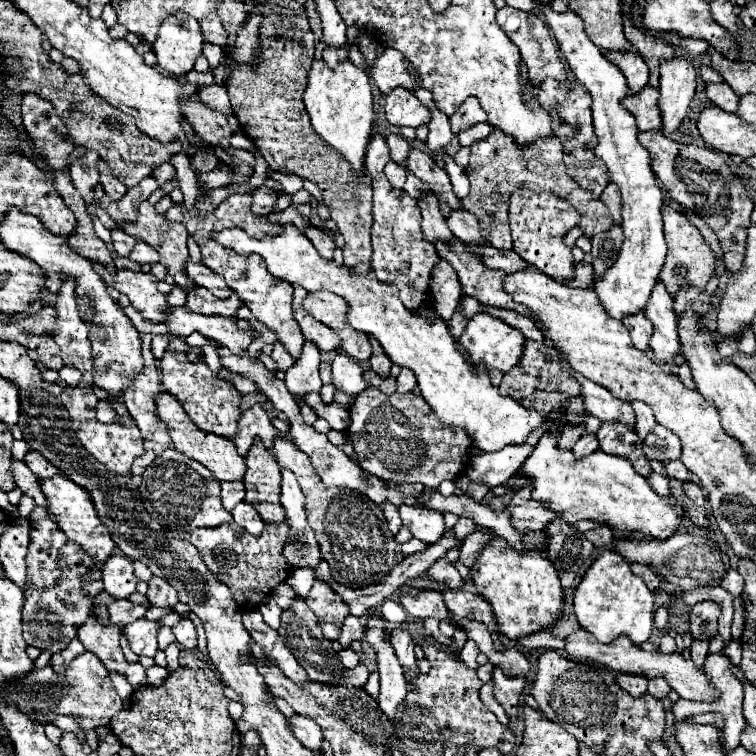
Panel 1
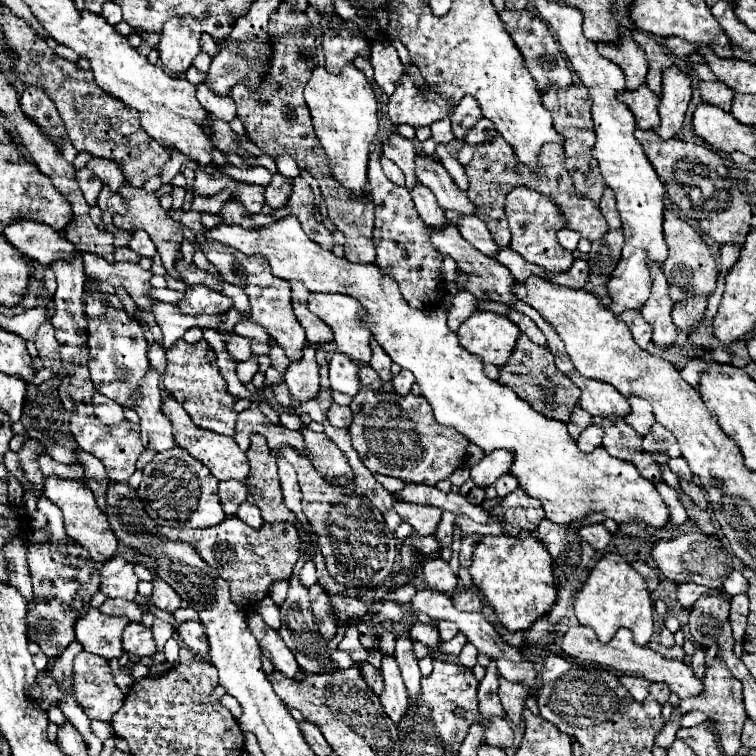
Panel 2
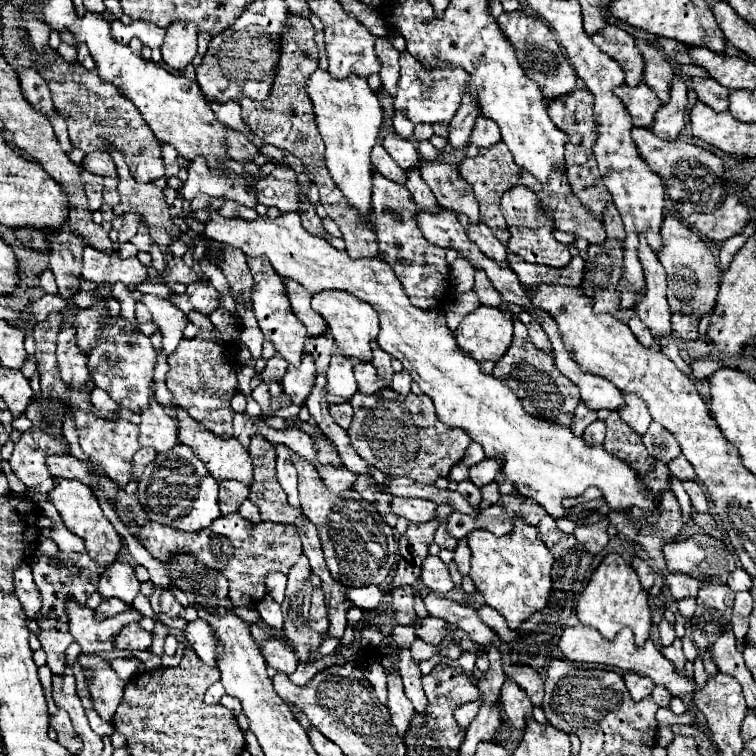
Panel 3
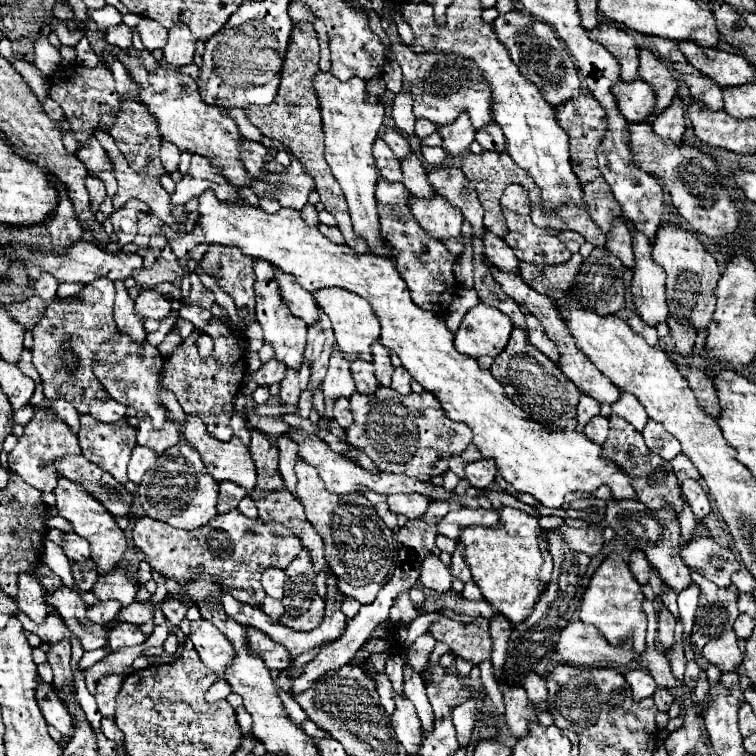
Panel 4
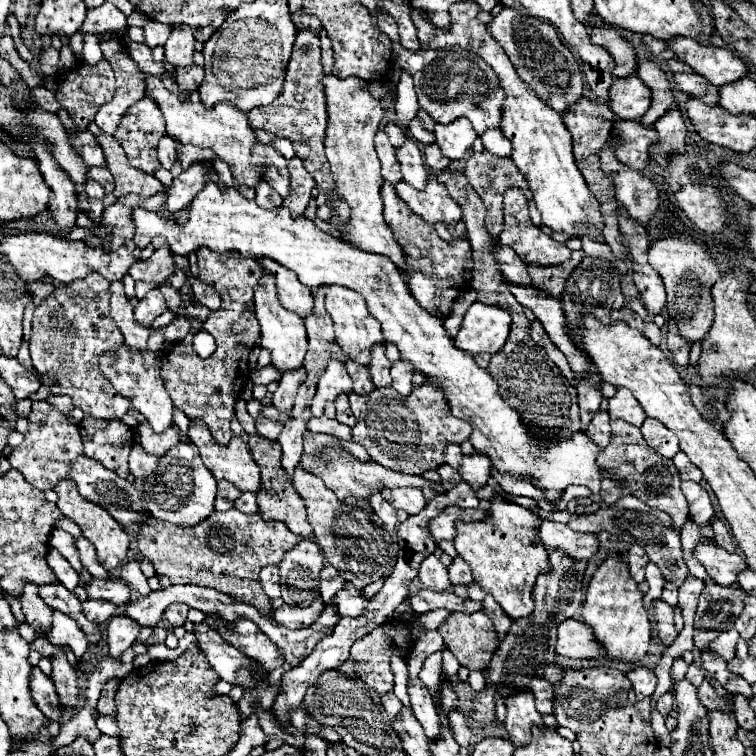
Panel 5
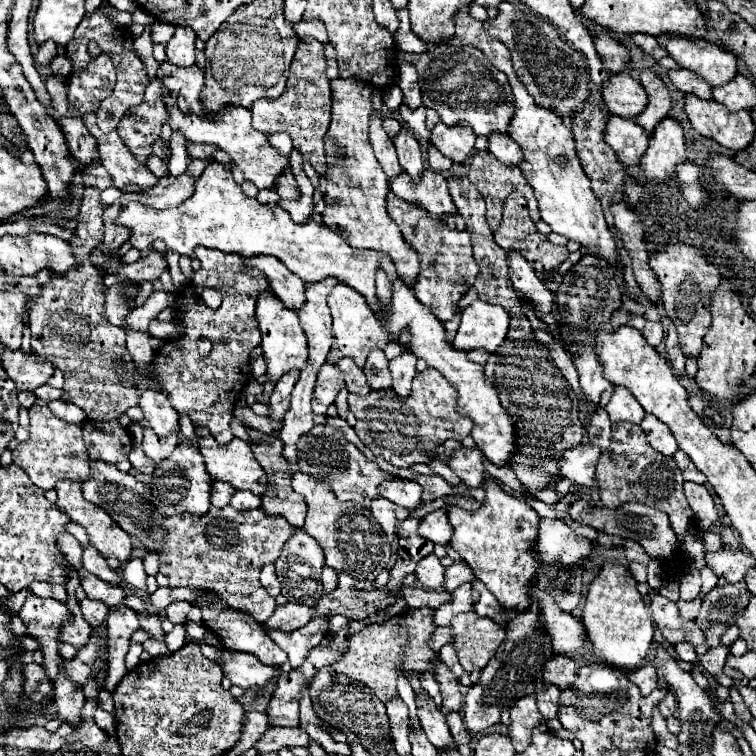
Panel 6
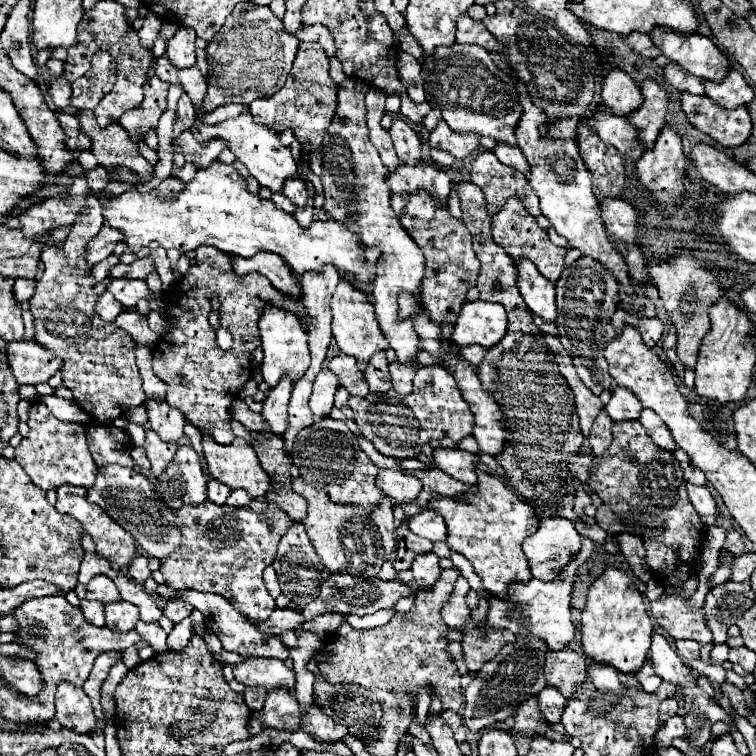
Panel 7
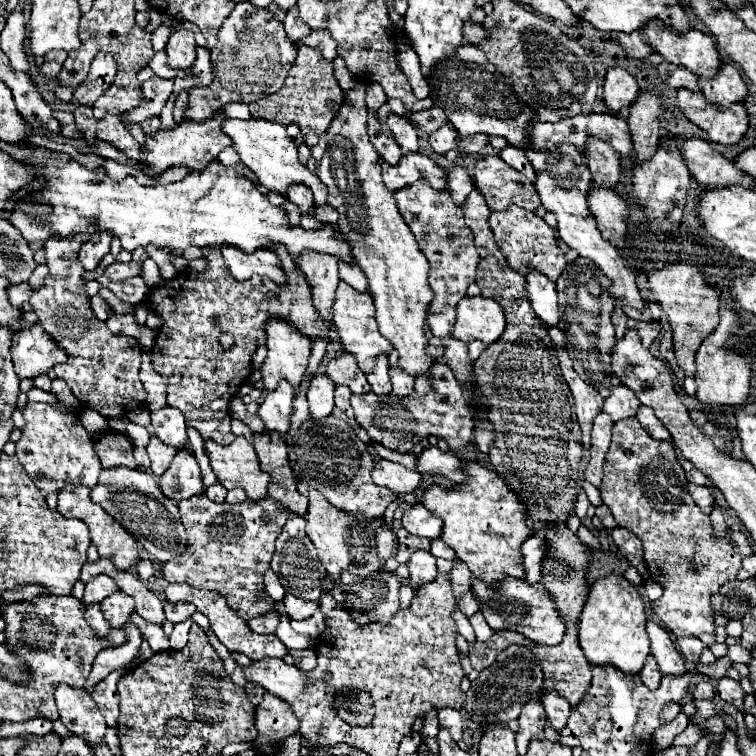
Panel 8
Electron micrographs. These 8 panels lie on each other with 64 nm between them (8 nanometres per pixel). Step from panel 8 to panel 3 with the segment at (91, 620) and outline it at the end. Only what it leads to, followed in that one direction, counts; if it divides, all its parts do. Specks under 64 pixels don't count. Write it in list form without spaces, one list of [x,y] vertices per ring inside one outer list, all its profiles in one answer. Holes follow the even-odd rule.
[[[110,598],[110,600],[102,600],[102,604],[94,610],[94,616],[98,620],[104,620],[104,618],[110,618],[110,616],[116,616],[120,612],[128,610],[128,604],[124,604],[122,600],[116,600],[116,598]]]

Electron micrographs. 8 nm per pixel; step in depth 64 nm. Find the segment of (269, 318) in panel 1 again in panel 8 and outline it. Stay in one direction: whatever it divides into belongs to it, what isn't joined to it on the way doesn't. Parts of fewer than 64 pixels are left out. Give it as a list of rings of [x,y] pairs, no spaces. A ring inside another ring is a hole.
[[[270,320],[266,332],[268,356],[260,368],[264,388],[274,390],[280,380],[288,380],[298,388],[308,366],[312,342],[282,320]]]

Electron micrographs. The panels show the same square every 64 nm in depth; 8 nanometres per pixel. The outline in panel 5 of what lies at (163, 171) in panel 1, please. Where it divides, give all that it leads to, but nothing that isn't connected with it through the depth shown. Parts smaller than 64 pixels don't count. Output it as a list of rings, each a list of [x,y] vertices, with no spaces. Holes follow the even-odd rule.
[[[164,136],[160,142],[158,142],[158,160],[164,168],[172,168],[174,160],[176,160],[176,146],[174,146],[174,140],[170,136]]]

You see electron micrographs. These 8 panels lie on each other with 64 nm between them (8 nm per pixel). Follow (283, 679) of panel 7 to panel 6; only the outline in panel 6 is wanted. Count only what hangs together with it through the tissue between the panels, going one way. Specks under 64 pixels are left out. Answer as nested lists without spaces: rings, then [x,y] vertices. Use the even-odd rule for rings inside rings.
[[[224,650],[222,658],[224,658],[224,662],[220,666],[222,666],[224,674],[232,680],[232,684],[242,686],[242,688],[268,686],[274,678],[278,678],[282,674],[280,666],[262,664],[252,654]]]

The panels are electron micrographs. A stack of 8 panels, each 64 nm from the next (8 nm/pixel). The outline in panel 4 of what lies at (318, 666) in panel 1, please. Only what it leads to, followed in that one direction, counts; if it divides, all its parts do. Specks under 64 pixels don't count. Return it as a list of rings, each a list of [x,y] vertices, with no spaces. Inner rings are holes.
[[[302,548],[296,560],[288,564],[284,574],[286,574],[286,584],[284,584],[282,604],[288,614],[292,616],[302,614],[310,606],[312,596],[316,596],[314,592],[316,572],[312,568],[312,558],[308,556],[306,548]]]

